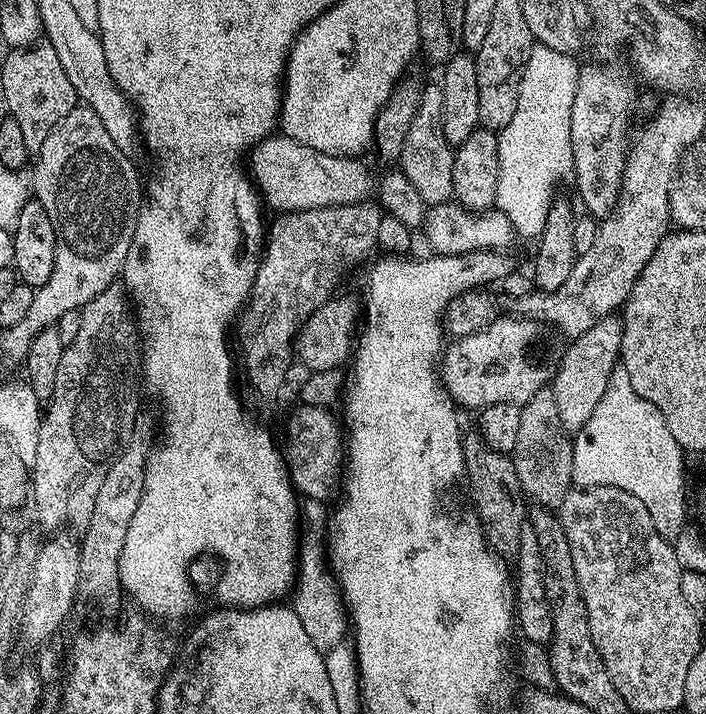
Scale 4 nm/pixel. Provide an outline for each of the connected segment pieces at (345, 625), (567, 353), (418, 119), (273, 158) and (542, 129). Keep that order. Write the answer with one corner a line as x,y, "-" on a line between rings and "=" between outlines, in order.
323,523
316,524
305,532
303,529
299,533
298,571
290,604
295,608
310,642
319,652
330,651
334,646
344,642
349,635
350,621
338,585
330,571
329,561
326,559
326,528
=
609,318
598,322
598,326
590,326
586,334
575,337
572,344
563,349
560,365
556,375
552,377
550,391
554,405
557,406
560,427
568,434
579,432
594,414
594,406
602,400
602,394
613,383
612,371
617,371
620,360
620,343
622,342
622,324
619,319
=
421,95
420,105
414,114
413,121
410,122
410,130
406,130
404,145
398,157
399,171
404,173
404,177
418,190
418,194
424,200
425,205
433,206
447,204
452,197
452,158
453,149
444,141
444,132
440,129
440,98
439,95
=
269,134
251,149
251,156
250,176
259,199
265,205
268,203
276,214
309,212
311,208
329,208
343,204
362,204
376,188
367,168
359,164
359,159
310,150
310,146
302,146
302,142
294,142
294,138
283,134
=
543,46
533,47
520,70
514,114
510,114
510,122
499,129
496,138
498,186
495,207
510,220
515,233
529,232
536,238
549,225
550,206
558,196
556,183
560,180
560,171
566,168
572,147
570,114
579,73
576,56

